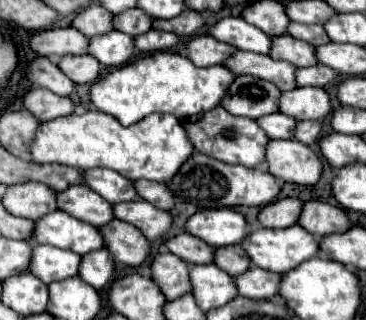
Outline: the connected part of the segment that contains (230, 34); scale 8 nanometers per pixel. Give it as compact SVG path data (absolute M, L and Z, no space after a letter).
M223 17L211 27L209 33L215 39L229 43L241 51L267 55L271 47L271 37L267 37L263 31L259 31L255 25L249 25L241 17Z

